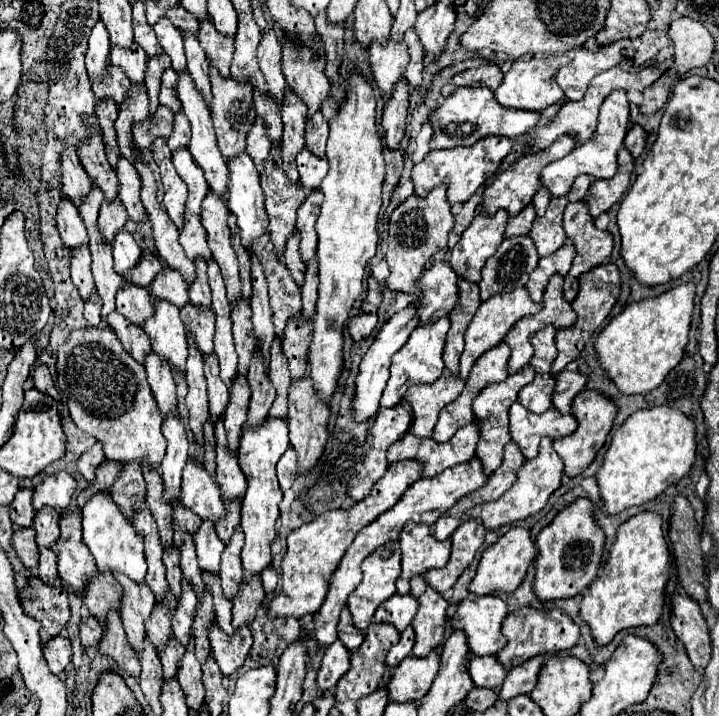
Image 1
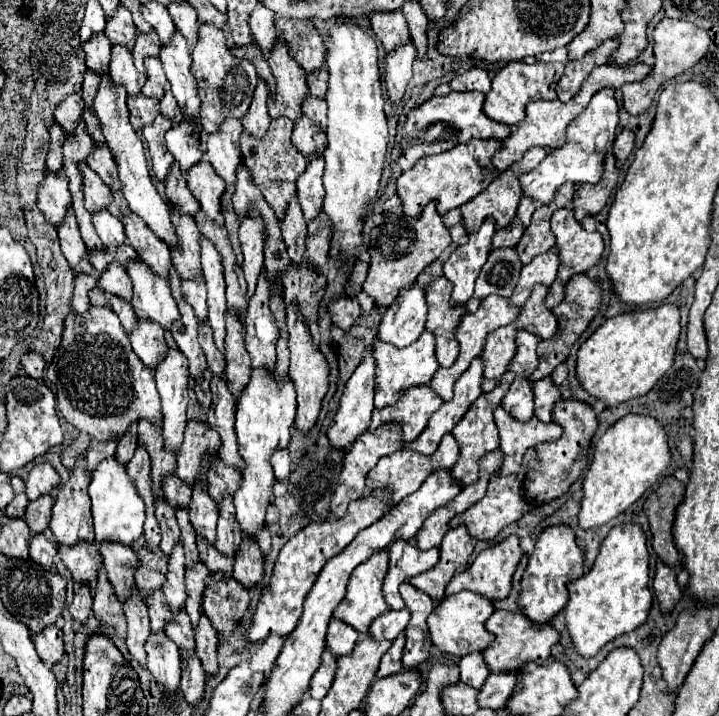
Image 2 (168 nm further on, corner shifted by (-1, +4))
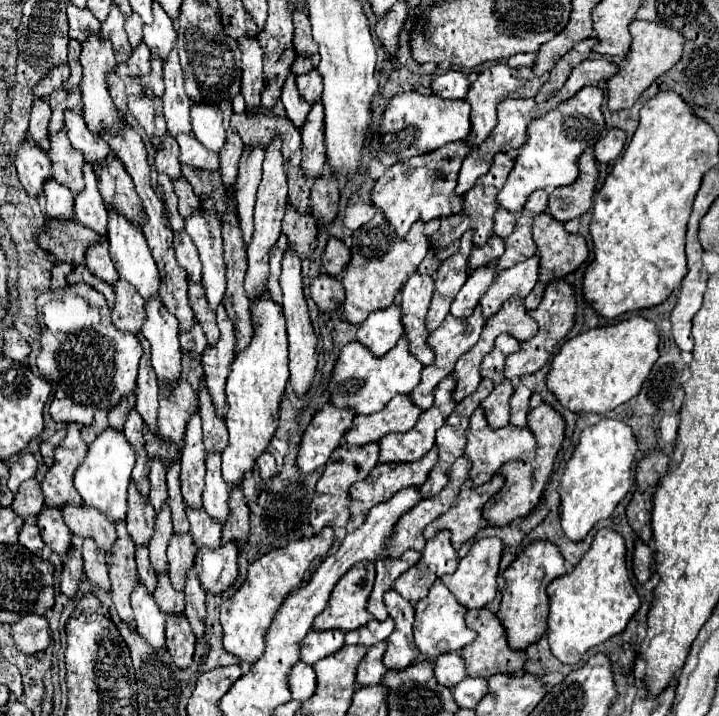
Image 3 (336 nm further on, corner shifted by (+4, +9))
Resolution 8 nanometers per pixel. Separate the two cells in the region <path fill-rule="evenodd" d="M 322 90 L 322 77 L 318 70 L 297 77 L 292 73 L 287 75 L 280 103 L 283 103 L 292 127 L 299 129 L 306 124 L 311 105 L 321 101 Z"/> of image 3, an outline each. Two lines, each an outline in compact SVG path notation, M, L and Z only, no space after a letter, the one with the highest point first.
M318 70L311 71L302 76L296 77L296 88L299 95L305 102L312 105L321 101L322 97L322 77Z
M292 73L287 75L280 103L283 103L284 112L287 113L287 119L292 123L292 127L299 129L306 124L311 105L299 95L298 88L296 88L296 77Z

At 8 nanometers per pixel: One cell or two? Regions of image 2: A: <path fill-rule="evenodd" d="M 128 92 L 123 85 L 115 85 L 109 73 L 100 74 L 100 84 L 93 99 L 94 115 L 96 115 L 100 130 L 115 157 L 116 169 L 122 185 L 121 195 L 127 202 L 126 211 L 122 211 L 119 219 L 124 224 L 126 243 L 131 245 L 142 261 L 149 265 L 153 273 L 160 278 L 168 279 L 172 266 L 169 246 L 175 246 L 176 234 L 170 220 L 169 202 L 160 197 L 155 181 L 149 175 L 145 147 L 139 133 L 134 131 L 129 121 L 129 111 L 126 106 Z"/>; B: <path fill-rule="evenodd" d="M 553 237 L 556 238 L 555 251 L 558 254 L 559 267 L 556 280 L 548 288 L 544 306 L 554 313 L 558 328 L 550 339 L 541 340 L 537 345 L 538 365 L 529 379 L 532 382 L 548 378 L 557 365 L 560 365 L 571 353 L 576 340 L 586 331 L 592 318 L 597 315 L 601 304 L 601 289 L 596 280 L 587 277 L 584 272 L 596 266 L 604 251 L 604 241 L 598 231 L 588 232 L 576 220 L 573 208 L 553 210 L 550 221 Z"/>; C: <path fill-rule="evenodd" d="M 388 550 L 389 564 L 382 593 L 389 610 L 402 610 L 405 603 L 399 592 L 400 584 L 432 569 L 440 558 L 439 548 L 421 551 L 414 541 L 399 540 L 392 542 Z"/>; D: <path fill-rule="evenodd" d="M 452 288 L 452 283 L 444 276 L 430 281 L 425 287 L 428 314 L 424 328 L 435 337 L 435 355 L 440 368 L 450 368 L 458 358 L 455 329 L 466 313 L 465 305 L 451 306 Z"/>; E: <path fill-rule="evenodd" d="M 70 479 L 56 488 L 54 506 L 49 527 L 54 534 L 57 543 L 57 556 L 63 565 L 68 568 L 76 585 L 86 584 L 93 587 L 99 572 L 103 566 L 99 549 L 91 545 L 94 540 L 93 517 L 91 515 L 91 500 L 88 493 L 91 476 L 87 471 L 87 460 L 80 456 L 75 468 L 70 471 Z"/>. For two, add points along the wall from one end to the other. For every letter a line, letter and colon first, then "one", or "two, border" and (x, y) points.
A: two, border (127, 208), (139, 216), (169, 245)
B: two, border (583, 273), (574, 275), (563, 286), (563, 299), (551, 310)
C: one
D: one
E: two, border (57, 544), (73, 544), (79, 541), (87, 541), (90, 544)

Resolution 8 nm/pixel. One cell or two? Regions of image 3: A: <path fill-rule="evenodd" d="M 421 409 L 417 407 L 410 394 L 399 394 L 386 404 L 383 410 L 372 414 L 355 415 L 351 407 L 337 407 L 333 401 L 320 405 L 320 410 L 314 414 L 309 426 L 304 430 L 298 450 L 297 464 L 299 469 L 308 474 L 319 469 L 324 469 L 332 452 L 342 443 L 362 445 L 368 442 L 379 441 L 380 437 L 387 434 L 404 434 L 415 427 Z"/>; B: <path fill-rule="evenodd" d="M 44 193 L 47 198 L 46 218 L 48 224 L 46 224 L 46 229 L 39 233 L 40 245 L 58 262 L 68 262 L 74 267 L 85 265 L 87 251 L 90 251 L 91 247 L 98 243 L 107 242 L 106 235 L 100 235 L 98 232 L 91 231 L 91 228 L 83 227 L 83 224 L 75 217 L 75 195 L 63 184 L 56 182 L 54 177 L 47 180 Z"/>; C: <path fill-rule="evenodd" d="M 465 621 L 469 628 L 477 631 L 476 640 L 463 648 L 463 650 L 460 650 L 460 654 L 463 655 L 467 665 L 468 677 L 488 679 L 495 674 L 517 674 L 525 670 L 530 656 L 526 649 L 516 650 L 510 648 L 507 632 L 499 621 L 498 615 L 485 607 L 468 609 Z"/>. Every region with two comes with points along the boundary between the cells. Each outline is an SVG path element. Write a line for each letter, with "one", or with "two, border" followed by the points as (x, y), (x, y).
A: two, border (355, 415), (351, 425), (342, 437), (342, 442)
B: two, border (76, 220), (51, 219), (48, 221)
C: one

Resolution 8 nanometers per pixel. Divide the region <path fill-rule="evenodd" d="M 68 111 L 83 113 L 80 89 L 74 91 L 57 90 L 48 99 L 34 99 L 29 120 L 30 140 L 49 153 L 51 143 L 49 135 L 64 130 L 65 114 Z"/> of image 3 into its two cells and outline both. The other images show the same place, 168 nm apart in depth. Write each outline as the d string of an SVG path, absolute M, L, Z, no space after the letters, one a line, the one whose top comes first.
M80 89L74 91L57 90L48 96L52 116L48 125L48 134L64 130L65 114L68 111L83 113L82 95Z
M34 99L29 120L28 135L30 140L45 153L49 153L51 148L49 141L50 134L48 134L48 125L51 116L52 111L48 104L48 99Z

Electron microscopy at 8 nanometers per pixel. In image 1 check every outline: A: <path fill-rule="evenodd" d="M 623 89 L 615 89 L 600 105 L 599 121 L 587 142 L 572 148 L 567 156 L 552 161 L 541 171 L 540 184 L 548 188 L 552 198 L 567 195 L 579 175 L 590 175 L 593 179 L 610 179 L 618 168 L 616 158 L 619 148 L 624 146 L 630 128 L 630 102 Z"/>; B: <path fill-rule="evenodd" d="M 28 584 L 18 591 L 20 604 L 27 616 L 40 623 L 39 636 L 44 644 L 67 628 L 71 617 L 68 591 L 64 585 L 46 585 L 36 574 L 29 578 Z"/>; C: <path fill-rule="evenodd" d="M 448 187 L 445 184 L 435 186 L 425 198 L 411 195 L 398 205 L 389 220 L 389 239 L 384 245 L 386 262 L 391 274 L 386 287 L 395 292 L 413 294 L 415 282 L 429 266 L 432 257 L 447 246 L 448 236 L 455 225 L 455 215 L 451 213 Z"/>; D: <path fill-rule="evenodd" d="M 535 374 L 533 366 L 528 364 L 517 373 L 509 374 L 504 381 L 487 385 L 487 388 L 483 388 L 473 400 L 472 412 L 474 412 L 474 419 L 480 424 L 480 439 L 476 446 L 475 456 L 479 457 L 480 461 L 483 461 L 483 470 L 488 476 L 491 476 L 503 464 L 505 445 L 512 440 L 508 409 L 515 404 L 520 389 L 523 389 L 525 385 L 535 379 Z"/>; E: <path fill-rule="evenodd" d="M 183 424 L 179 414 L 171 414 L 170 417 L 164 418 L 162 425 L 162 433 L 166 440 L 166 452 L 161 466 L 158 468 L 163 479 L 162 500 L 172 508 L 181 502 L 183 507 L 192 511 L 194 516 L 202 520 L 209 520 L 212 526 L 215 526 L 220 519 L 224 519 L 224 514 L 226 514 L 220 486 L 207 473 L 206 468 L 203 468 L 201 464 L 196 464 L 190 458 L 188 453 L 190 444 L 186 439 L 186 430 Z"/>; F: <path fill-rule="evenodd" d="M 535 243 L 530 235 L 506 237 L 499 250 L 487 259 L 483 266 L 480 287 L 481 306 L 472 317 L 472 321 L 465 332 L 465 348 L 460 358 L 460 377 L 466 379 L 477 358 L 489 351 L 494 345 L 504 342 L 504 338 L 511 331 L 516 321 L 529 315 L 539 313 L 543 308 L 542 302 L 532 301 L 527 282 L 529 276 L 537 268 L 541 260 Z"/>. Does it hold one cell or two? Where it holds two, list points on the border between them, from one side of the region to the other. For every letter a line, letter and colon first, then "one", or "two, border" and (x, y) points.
A: one
B: one
C: one
D: one
E: two, border (190, 458), (181, 473), (182, 480), (179, 485), (180, 501)
F: two, border (525, 286), (515, 287), (507, 292), (499, 292), (482, 301)

